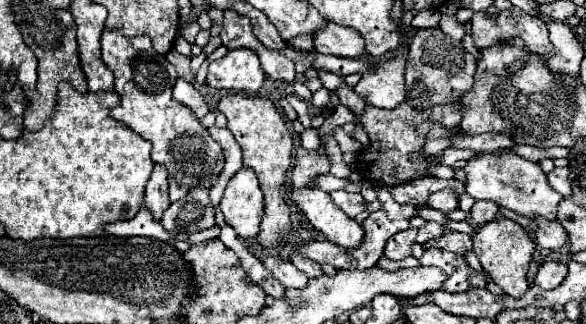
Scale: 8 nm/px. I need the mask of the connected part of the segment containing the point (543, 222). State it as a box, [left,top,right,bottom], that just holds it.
[537,219,569,249]

